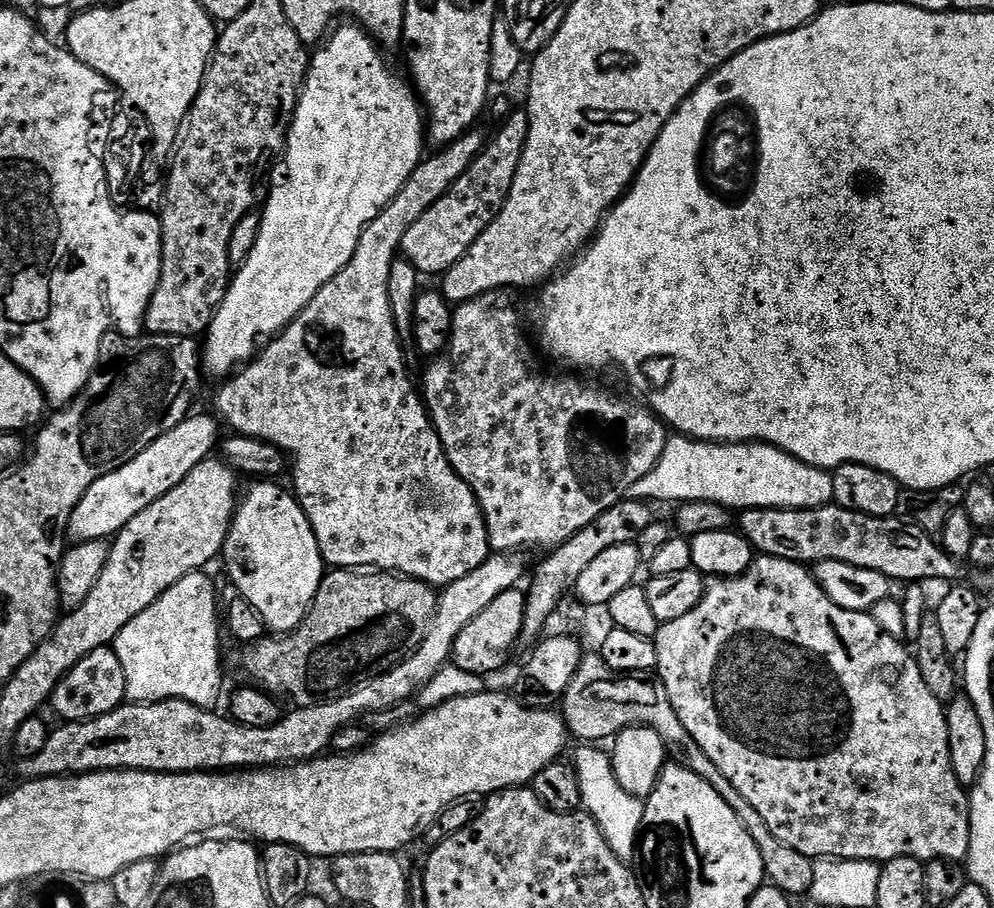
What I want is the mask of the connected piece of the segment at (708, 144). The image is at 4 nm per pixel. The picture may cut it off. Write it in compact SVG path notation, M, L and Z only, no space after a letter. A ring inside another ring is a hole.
M724 100L724 104L716 104L716 108L708 115L707 122L704 123L704 133L700 135L700 148L696 148L696 184L699 192L704 192L708 200L716 200L716 204L737 208L748 204L752 196L756 196L756 187L760 185L760 168L762 166L762 137L760 137L760 116L756 116L756 108L748 104L748 100Z

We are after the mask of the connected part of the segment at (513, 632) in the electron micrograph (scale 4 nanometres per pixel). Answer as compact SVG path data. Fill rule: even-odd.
M519 587L506 590L506 594L498 594L466 630L458 634L452 647L451 663L457 664L462 670L470 670L474 674L487 677L488 672L496 672L508 664L512 656L512 647L520 644L522 622L524 621L525 593Z

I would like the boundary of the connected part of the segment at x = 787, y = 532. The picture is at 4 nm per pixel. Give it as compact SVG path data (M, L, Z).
M835 502L823 504L821 508L745 508L738 516L738 531L752 543L759 555L792 560L805 566L814 566L818 562L846 562L850 566L862 566L866 570L878 570L878 574L887 576L893 582L952 580L960 572L961 561L944 551L917 524L896 516L858 514Z

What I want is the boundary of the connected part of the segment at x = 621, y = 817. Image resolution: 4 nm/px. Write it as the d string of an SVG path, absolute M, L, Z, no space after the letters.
M580 746L574 759L574 767L577 772L578 782L581 788L581 805L583 811L598 822L610 850L619 860L632 862L638 856L638 841L640 838L640 827L644 817L644 800L632 794L626 794L618 783L614 774L611 755L604 752L600 746Z

